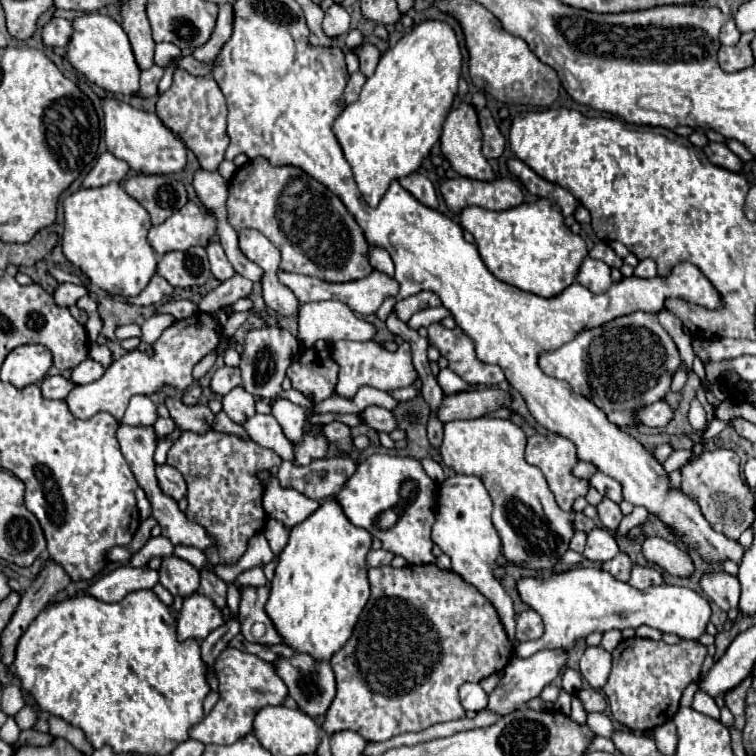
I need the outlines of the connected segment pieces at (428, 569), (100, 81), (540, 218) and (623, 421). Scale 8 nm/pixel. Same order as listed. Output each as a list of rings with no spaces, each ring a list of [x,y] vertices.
[[[390,565],[386,567],[376,567],[376,569],[368,569],[368,581],[370,581],[370,589],[372,595],[354,627],[352,637],[348,639],[348,643],[330,659],[330,665],[334,669],[336,675],[336,683],[338,683],[338,693],[330,705],[330,709],[326,711],[326,721],[324,721],[324,731],[326,733],[338,733],[338,731],[356,731],[360,733],[364,739],[368,741],[386,741],[394,735],[406,733],[406,731],[422,731],[434,723],[440,721],[450,721],[450,719],[462,719],[464,717],[464,707],[460,705],[458,699],[458,687],[466,681],[482,681],[484,677],[498,673],[506,667],[506,663],[510,661],[512,655],[512,643],[506,637],[506,631],[498,619],[498,613],[494,609],[494,605],[470,583],[466,583],[458,573],[454,571],[444,571],[438,565],[406,565],[402,569],[394,569]]]
[[[88,13],[74,19],[74,33],[68,43],[68,61],[88,81],[96,83],[106,91],[112,91],[122,97],[132,97],[138,93],[140,67],[134,59],[130,39],[124,33],[124,29],[106,15]]]
[[[538,199],[506,211],[464,207],[458,215],[458,221],[462,229],[474,235],[482,261],[500,281],[540,297],[554,297],[574,283],[576,271],[582,259],[588,255],[584,239],[574,235],[564,225],[564,217],[560,219],[560,215],[562,211],[558,203]]]
[[[642,311],[582,331],[564,347],[540,355],[540,367],[546,375],[570,383],[576,393],[596,403],[618,427],[634,425],[634,411],[640,411],[668,393],[672,375],[680,363],[680,353],[658,317]]]

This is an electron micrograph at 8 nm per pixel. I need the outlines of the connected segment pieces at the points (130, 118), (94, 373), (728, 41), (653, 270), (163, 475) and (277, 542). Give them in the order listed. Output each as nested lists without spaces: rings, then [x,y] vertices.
[[[112,95],[102,99],[102,111],[104,111],[104,139],[108,151],[124,159],[134,171],[150,173],[150,175],[164,175],[164,173],[176,173],[182,171],[186,165],[186,149],[184,145],[172,135],[164,123],[146,111],[140,111],[132,107],[130,103],[116,99]]]
[[[84,359],[78,367],[72,369],[72,375],[70,375],[70,381],[76,383],[76,385],[86,385],[86,383],[92,383],[96,379],[100,379],[104,375],[104,367],[94,361],[94,359]]]
[[[730,19],[730,21],[722,27],[720,41],[722,41],[722,45],[734,45],[734,43],[738,43],[738,39],[740,39],[740,31],[738,31],[736,23]]]
[[[642,259],[642,261],[638,263],[638,267],[634,269],[634,275],[636,275],[636,277],[656,277],[656,275],[658,275],[656,261],[654,261],[654,259]]]
[[[158,465],[156,477],[158,477],[158,485],[164,495],[172,497],[174,501],[180,501],[186,497],[186,481],[182,479],[182,475],[174,467]]]
[[[268,519],[264,535],[266,535],[266,539],[268,539],[270,549],[274,551],[274,555],[280,555],[282,549],[286,547],[286,543],[288,543],[290,531],[282,523],[278,523],[278,519]]]

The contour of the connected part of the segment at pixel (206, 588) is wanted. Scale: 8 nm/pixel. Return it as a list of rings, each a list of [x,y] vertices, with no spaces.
[[[202,573],[198,593],[210,597],[220,609],[226,607],[226,583],[218,579],[214,573]]]

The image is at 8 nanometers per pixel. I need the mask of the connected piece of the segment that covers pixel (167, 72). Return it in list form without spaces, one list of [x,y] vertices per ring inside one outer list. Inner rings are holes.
[[[169,65],[164,70],[164,75],[158,84],[158,93],[164,94],[172,85],[173,74],[177,67],[175,65]]]

